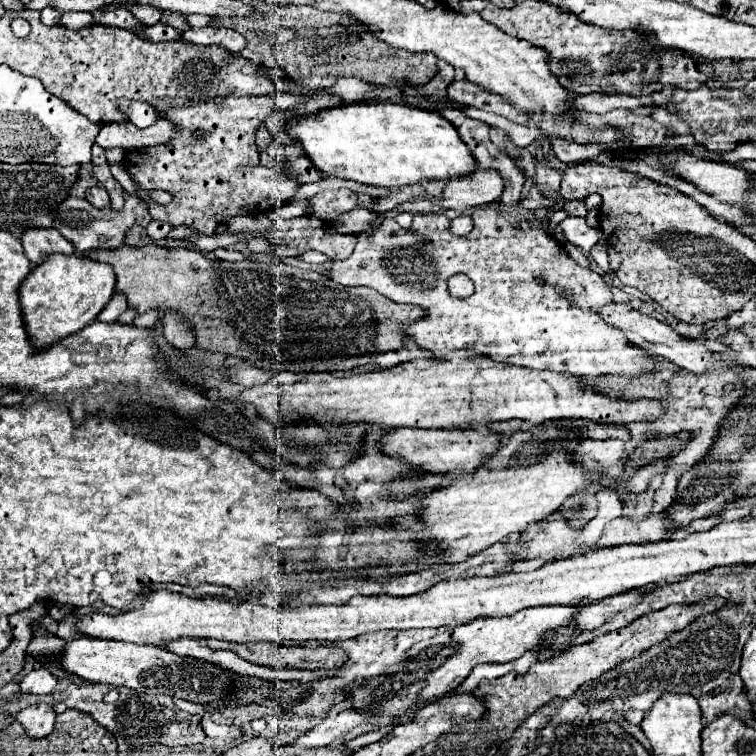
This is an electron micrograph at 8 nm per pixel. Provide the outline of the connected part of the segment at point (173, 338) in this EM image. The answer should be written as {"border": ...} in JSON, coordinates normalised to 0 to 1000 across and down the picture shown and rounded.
{"border":[[[225,414],[217,422],[217,448],[222,456],[228,456],[238,464],[251,464],[257,459],[257,443],[254,443],[251,433],[233,414]]]}

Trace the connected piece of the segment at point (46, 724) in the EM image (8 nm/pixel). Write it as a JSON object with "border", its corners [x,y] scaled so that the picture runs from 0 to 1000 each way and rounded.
{"border":[[[61,930],[40,933],[21,946],[21,954],[34,964],[40,975],[61,975],[71,964],[71,951],[74,943]]]}

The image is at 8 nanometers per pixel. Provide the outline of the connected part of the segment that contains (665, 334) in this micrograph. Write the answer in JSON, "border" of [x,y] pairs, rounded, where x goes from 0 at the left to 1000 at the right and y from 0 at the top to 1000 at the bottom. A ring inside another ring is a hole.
{"border":[[[810,401],[794,417],[802,422],[804,430],[812,430],[815,435],[820,435],[833,454],[844,456],[852,464],[862,464],[862,470],[868,470],[868,472],[878,472],[878,475],[889,478],[899,488],[907,488],[907,491],[915,491],[915,493],[931,493],[931,491],[937,491],[939,472],[947,470],[947,467],[937,464],[931,456],[926,456],[923,451],[899,446],[886,430],[873,427],[870,422],[862,422],[857,417],[849,417],[833,401]]]}

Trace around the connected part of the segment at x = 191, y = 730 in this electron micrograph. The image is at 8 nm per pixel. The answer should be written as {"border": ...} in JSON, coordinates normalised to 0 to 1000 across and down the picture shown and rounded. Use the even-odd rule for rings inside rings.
{"border":[[[243,954],[243,956],[222,956],[212,964],[220,988],[259,988],[270,983],[270,964],[265,956]]]}

